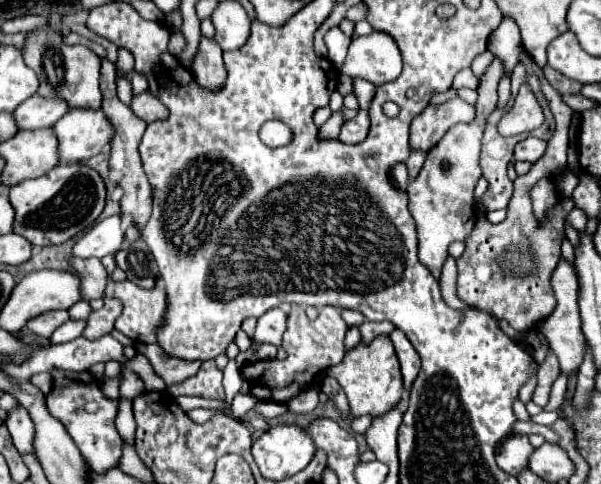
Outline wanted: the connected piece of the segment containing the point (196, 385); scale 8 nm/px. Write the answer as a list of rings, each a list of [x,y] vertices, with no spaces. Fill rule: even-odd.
[[[204,361],[200,371],[190,377],[188,381],[170,387],[170,393],[176,395],[192,395],[202,399],[224,399],[224,387],[222,387],[222,371],[216,367],[216,361]]]

